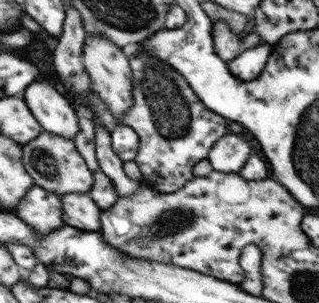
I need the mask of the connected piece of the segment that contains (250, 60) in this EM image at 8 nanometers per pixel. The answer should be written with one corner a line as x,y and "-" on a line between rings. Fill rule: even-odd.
265,42
245,49
237,58
228,62
231,74
242,79
243,82
257,78
269,58
271,49
272,45

